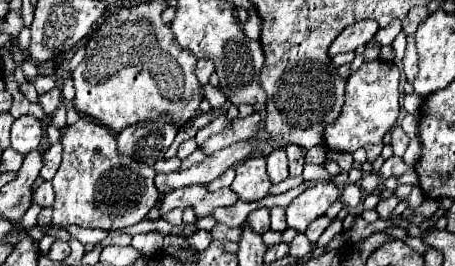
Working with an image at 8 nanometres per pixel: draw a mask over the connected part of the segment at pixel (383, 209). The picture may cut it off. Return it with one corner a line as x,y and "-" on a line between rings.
393,195
393,197
389,197
389,199
381,199
381,201
379,201
379,205
375,207
375,211
379,213
379,217
381,217
381,219
387,219
387,217
391,215
391,211
397,207
397,203
399,203
399,201
401,201
401,199
399,199
397,195

